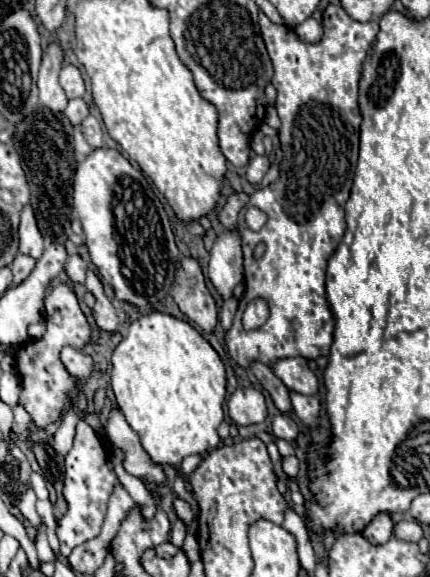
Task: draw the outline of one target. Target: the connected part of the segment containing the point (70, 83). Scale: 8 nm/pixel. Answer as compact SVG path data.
M66 65L60 73L60 85L66 91L68 99L76 99L84 95L84 79L80 75L80 71L74 65Z

